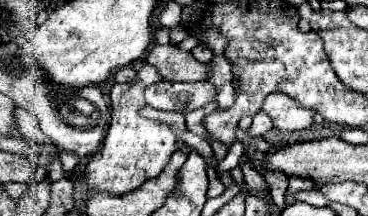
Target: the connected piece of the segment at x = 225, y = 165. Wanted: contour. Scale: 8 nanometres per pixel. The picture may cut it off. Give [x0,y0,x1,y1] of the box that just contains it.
[220,142,244,170]

